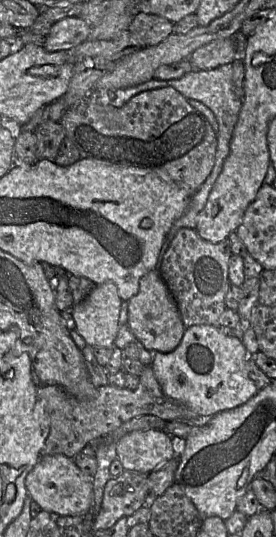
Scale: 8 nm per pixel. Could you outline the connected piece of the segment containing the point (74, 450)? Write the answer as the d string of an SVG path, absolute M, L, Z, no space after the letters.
M150 365L144 366L136 389L128 390L107 384L97 388L97 396L93 400L78 399L57 385L43 385L37 387L36 391L49 419L49 434L41 456L64 455L73 458L92 442L140 416L151 415L165 421L186 422L193 426L201 426L210 418L196 415L184 403L165 395Z

